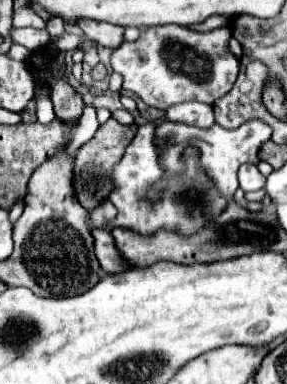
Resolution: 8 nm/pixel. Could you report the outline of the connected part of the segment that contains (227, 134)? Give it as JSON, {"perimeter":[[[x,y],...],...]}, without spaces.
{"perimeter":[[[165,121],[157,127],[157,137],[161,143],[165,143],[165,153],[163,153],[163,165],[171,171],[181,169],[181,149],[187,143],[193,143],[199,147],[201,151],[201,165],[205,165],[207,173],[213,177],[213,181],[217,183],[217,187],[221,189],[221,193],[225,193],[227,199],[233,199],[233,193],[239,187],[239,179],[237,179],[237,169],[243,163],[261,163],[261,145],[271,137],[271,129],[269,125],[265,125],[263,121],[247,121],[237,129],[225,129],[221,125],[213,125],[209,129],[199,129],[199,127],[191,127],[191,125],[183,125],[183,123],[171,123]]]}

